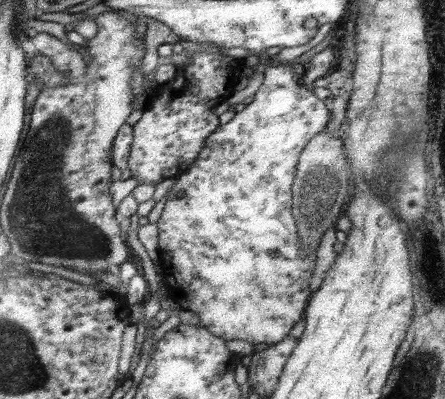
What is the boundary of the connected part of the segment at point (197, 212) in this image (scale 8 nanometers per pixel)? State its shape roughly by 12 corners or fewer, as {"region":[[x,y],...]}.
{"region":[[289,62],[158,220],[169,301],[226,341],[304,319],[293,181],[331,109]]}

